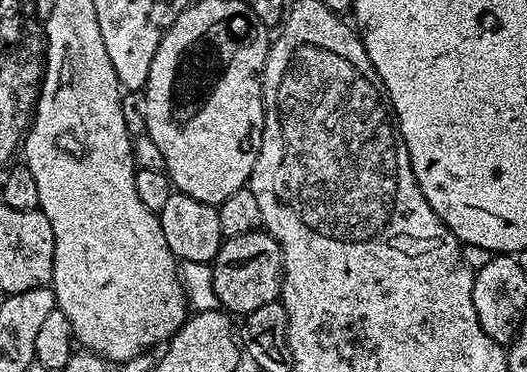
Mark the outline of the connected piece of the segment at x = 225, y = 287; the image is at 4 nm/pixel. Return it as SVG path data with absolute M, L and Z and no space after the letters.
M262 229L226 239L210 267L213 292L217 292L220 307L232 315L246 316L253 308L261 308L261 304L274 302L282 295L283 253L275 237Z

